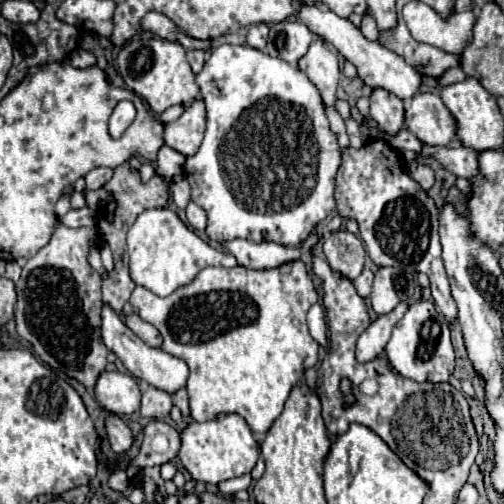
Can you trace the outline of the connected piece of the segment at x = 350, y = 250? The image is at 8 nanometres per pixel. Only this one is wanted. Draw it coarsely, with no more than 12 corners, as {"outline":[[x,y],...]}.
{"outline":[[338,230],[324,240],[332,270],[354,280],[366,250],[358,236]]}

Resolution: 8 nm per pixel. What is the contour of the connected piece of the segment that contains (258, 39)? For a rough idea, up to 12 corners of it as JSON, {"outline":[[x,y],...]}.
{"outline":[[252,24],[248,46],[262,50],[268,40],[268,24]]}

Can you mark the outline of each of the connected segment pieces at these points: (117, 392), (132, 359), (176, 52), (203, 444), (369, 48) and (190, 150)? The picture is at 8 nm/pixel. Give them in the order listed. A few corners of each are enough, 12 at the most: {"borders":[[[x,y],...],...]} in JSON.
{"borders":[[[104,372],[94,388],[100,408],[138,412],[142,392],[130,374]],[[108,306],[102,342],[132,376],[174,396],[184,360],[144,344]],[[136,34],[116,62],[156,114],[200,94],[178,42]],[[238,414],[192,422],[178,458],[196,482],[250,474],[256,440]],[[300,2],[298,18],[356,66],[370,88],[402,100],[420,74],[364,38],[350,18]],[[194,100],[164,124],[164,142],[184,156],[202,144],[206,110]]]}

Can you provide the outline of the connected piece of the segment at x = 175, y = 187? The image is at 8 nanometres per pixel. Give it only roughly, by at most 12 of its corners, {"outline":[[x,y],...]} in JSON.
{"outline":[[184,176],[170,182],[172,198],[178,208],[190,202],[190,186]]}

